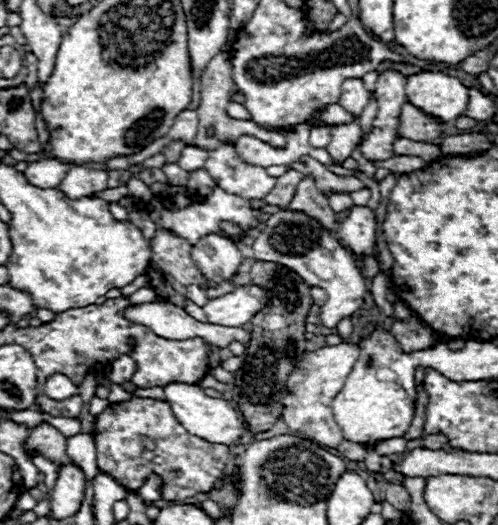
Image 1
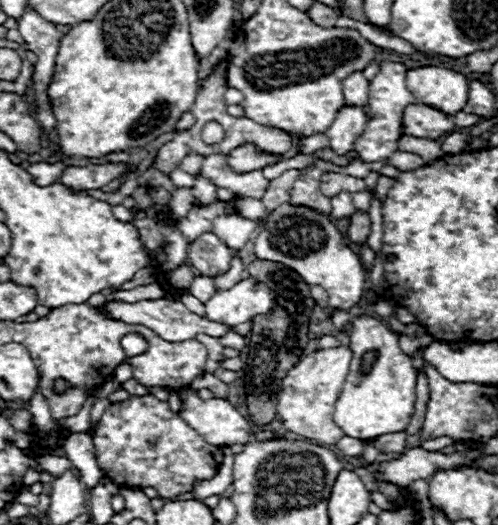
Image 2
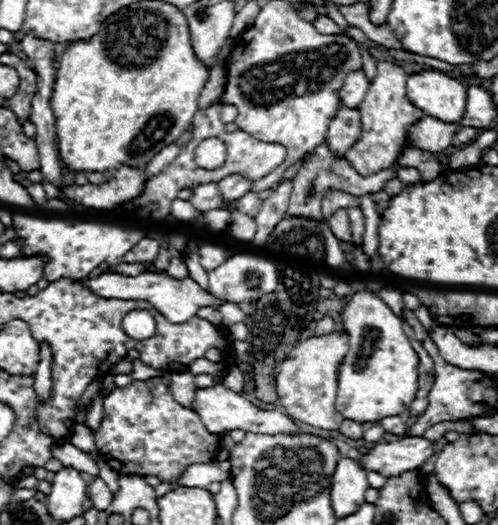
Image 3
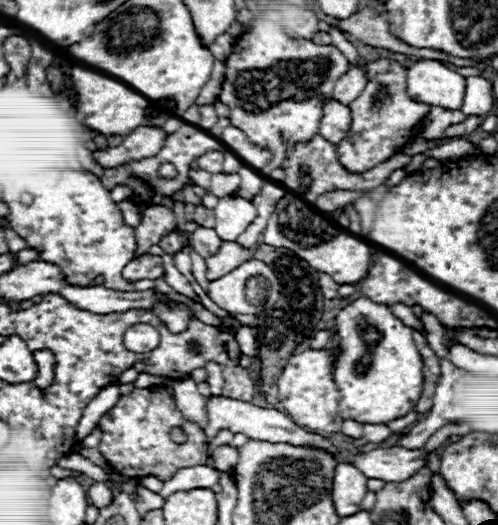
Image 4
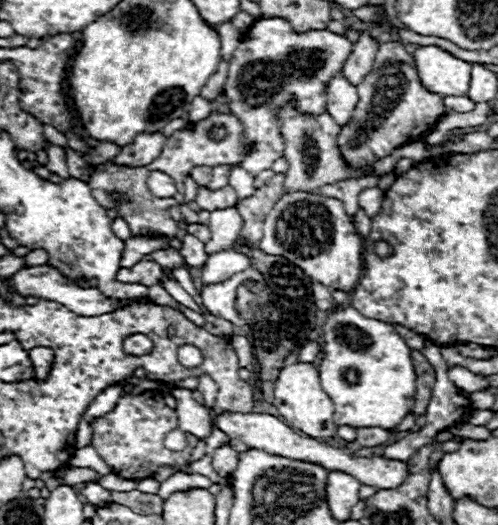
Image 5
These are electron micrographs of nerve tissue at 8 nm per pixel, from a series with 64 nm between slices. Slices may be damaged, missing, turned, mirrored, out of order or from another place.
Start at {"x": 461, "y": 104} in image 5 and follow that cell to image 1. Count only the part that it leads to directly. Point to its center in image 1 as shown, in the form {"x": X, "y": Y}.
{"x": 414, "y": 124}

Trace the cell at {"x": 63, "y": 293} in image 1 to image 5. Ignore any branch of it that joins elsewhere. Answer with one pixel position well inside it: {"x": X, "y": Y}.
{"x": 65, "y": 219}

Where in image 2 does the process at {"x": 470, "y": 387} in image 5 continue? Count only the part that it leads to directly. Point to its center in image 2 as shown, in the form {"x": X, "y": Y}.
{"x": 484, "y": 364}

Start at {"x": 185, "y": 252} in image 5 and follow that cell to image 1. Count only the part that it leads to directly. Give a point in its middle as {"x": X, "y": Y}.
{"x": 217, "y": 259}

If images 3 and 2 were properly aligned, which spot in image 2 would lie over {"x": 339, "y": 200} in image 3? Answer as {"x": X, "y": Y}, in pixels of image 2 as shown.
{"x": 342, "y": 185}

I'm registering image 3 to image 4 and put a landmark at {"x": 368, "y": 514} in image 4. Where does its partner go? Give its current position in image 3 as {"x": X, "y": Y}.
{"x": 366, "y": 509}

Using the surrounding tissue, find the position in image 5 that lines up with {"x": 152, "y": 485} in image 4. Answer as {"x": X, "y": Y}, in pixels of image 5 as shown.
{"x": 149, "y": 490}

